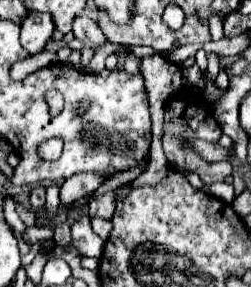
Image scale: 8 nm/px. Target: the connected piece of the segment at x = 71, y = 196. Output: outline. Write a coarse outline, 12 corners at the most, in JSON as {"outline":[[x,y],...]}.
{"outline":[[95,173],[69,177],[61,187],[61,205],[93,193],[105,177]]}

